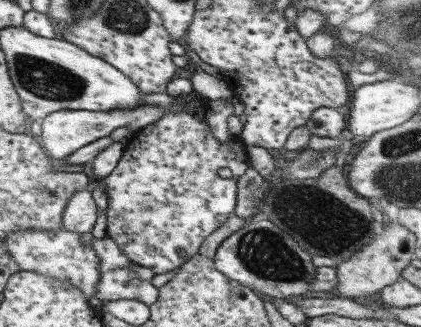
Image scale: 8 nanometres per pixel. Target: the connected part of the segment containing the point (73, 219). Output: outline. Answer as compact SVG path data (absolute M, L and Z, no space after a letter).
M85 189L74 194L69 207L62 218L66 230L74 233L90 233L96 225L96 213L99 212L92 190Z

